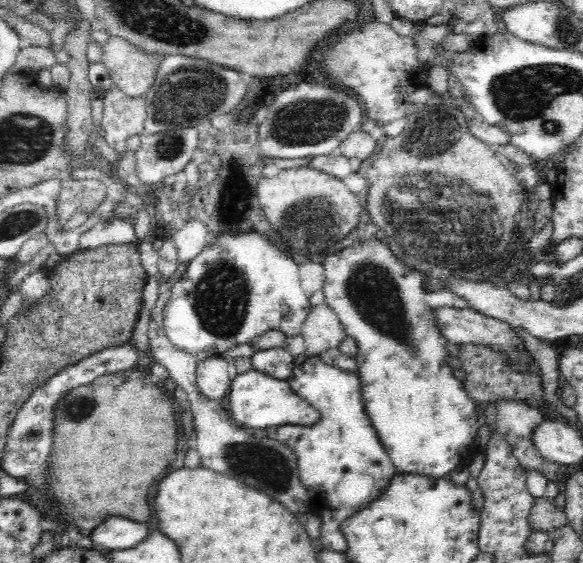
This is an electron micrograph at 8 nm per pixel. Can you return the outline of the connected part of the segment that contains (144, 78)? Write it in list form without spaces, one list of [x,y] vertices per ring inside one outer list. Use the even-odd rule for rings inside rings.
[[[110,37],[103,47],[101,61],[109,70],[113,84],[135,99],[143,96],[154,83],[162,59],[146,55],[121,37]]]

